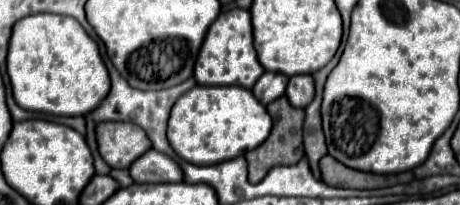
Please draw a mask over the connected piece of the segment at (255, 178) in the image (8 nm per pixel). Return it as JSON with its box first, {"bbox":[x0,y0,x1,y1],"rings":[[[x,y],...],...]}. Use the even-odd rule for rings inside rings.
{"bbox":[244,97,304,183],"rings":[[[280,97],[268,105],[268,113],[274,121],[270,137],[266,139],[266,143],[262,143],[260,147],[256,147],[244,155],[248,161],[248,181],[250,183],[260,183],[274,165],[294,165],[304,155],[304,147],[302,147],[304,109],[294,109],[294,107],[290,107],[286,97]]]}

